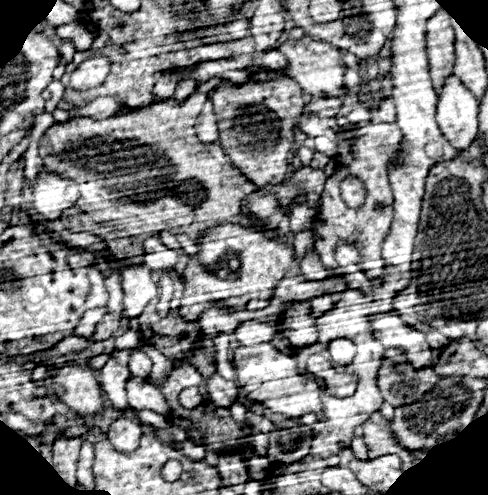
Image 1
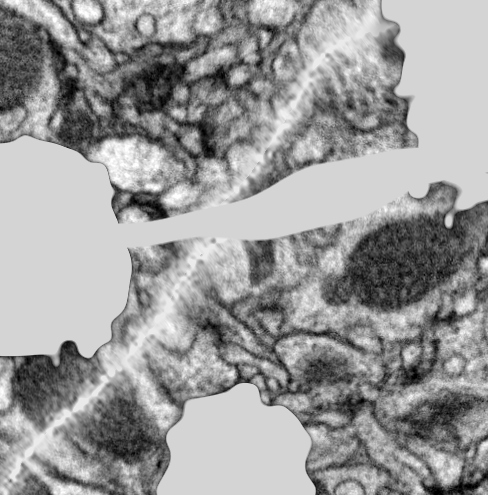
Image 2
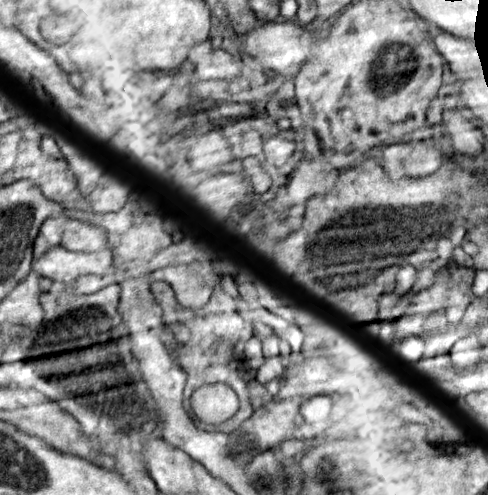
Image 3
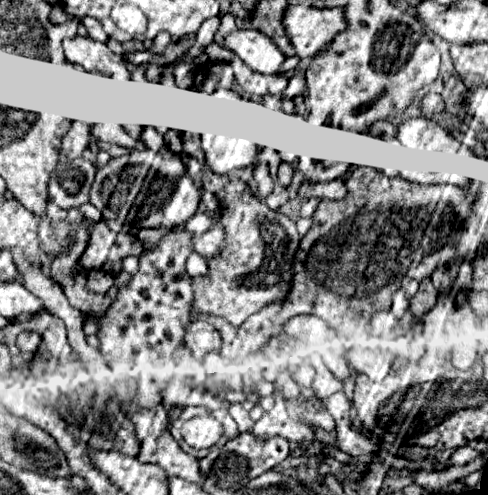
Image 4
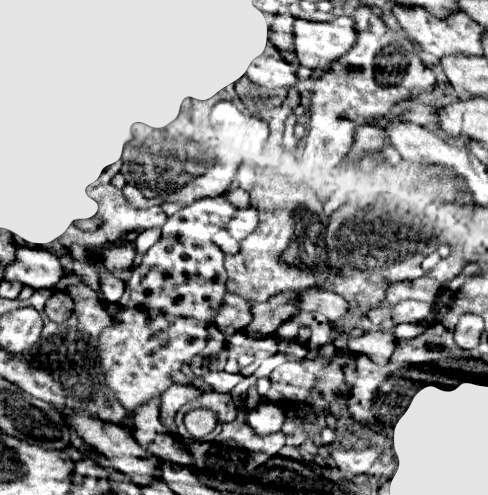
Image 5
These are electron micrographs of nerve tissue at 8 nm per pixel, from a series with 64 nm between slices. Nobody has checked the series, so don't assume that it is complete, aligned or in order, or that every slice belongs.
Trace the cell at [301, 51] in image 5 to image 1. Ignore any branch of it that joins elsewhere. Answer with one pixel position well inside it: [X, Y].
[75, 384]

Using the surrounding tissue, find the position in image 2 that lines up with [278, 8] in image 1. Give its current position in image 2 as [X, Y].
[385, 465]

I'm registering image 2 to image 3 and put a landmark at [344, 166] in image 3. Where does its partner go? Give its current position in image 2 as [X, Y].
[360, 126]

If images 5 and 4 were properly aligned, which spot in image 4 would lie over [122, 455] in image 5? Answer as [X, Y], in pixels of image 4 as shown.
[120, 475]

